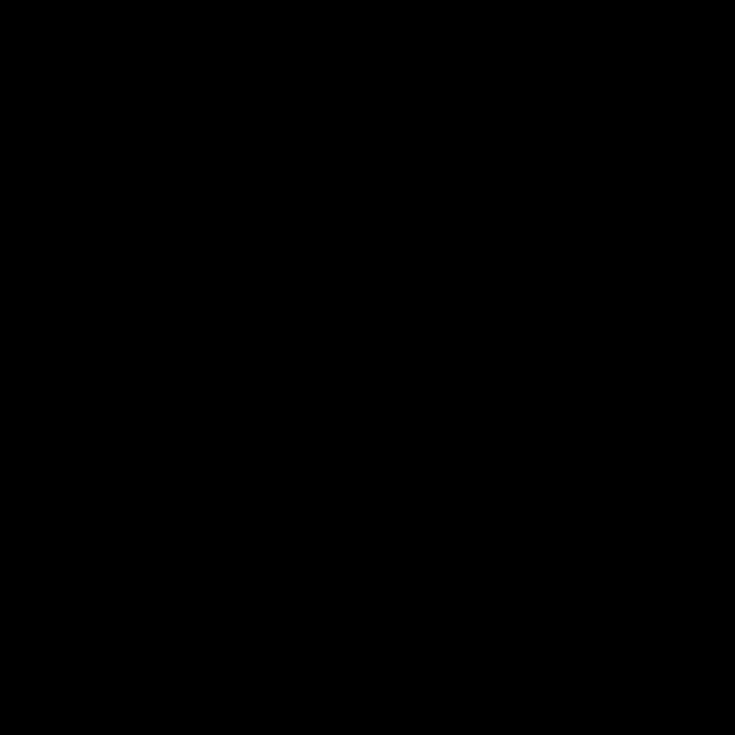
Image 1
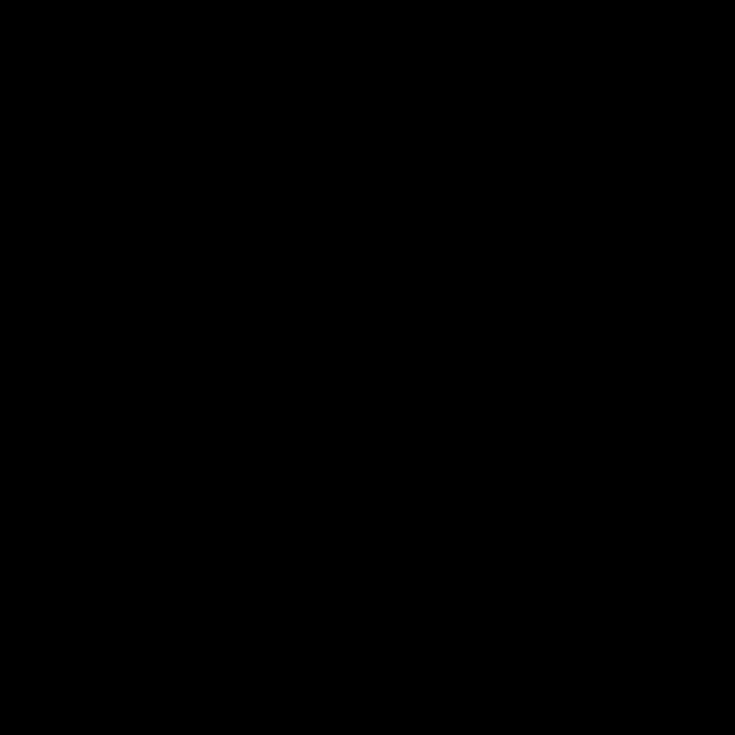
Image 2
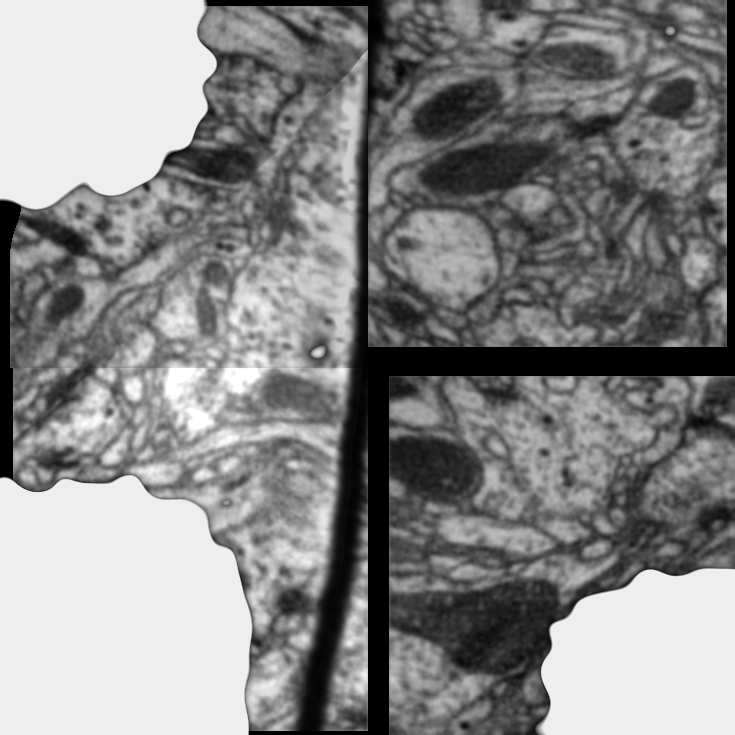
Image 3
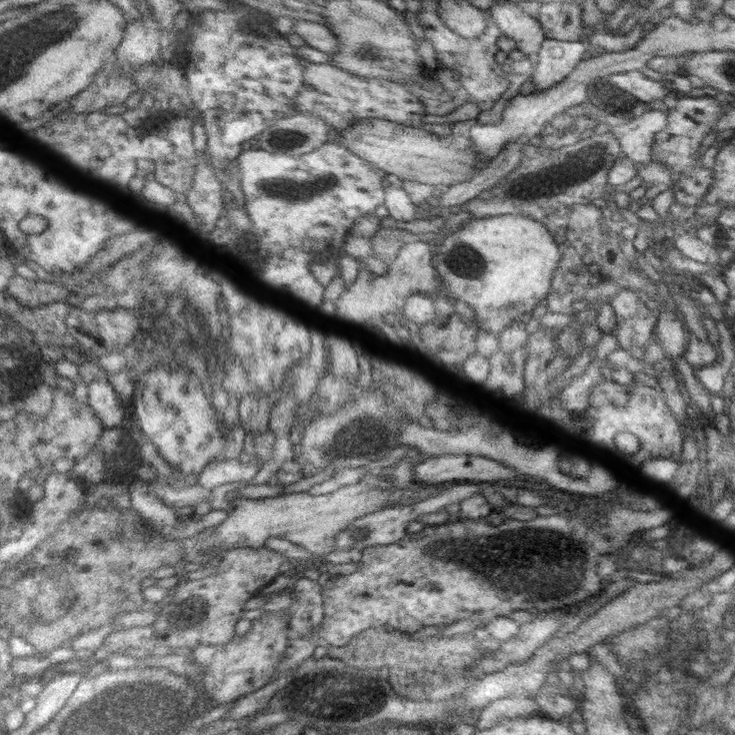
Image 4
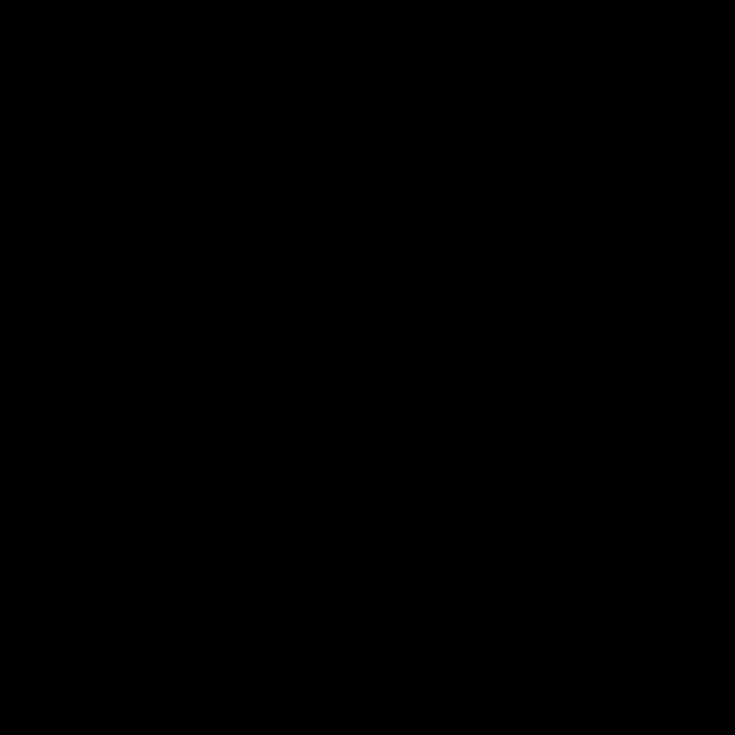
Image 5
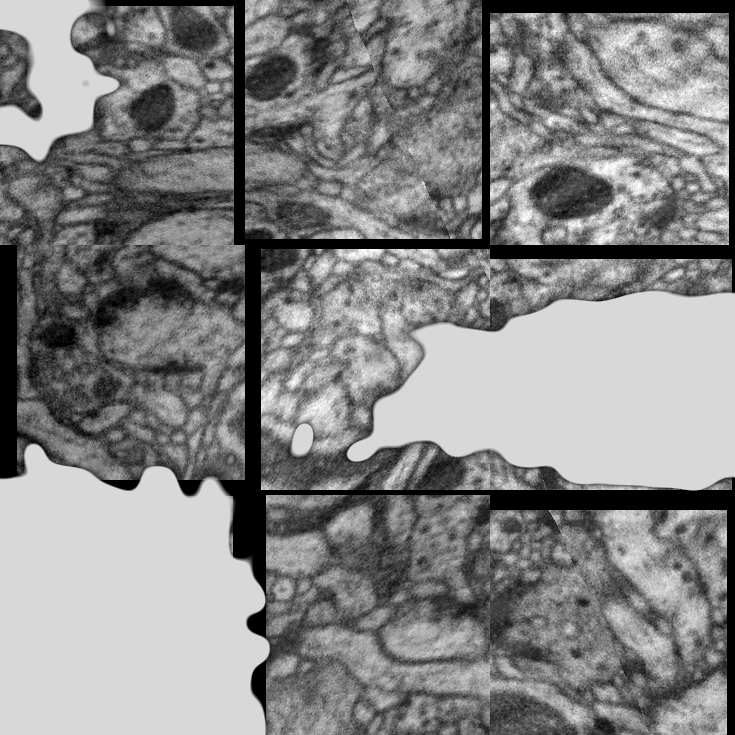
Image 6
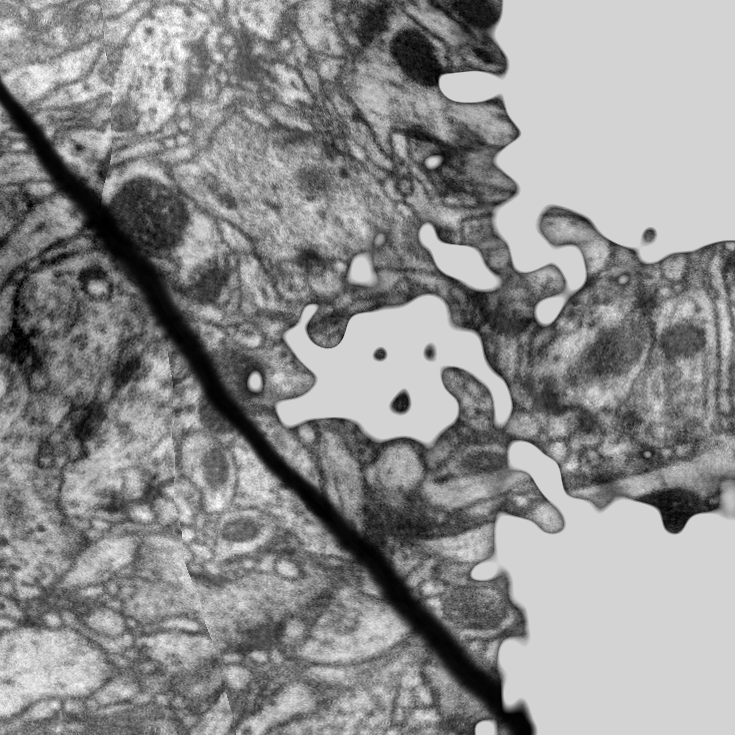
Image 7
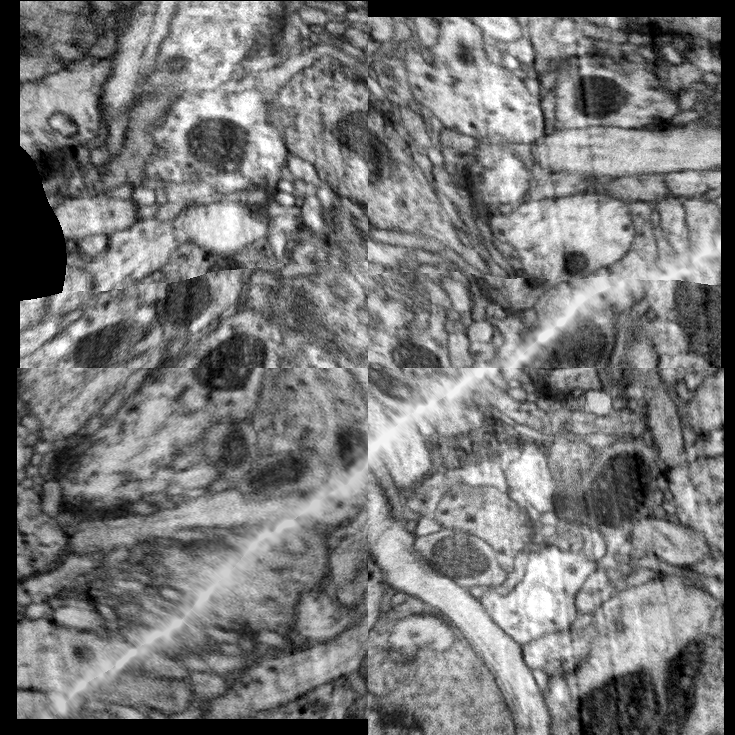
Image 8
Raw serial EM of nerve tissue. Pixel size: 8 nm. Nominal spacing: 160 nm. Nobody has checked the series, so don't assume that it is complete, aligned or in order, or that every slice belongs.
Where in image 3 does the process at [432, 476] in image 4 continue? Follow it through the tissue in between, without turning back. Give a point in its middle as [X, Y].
[463, 532]

